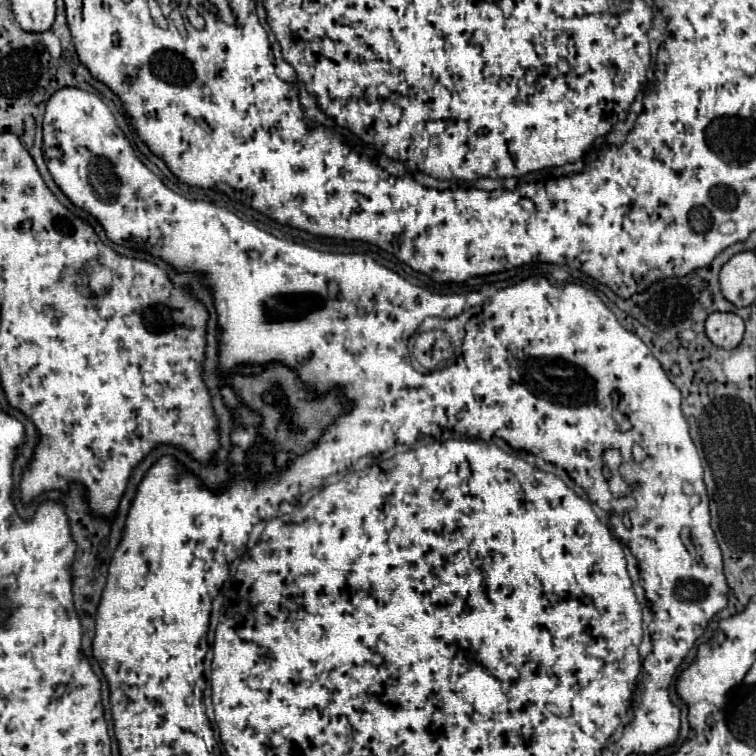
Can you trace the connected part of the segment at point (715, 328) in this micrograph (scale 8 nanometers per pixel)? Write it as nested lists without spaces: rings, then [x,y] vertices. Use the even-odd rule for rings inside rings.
[[[712,312],[706,320],[706,334],[714,346],[732,350],[742,342],[744,320],[734,312]]]

